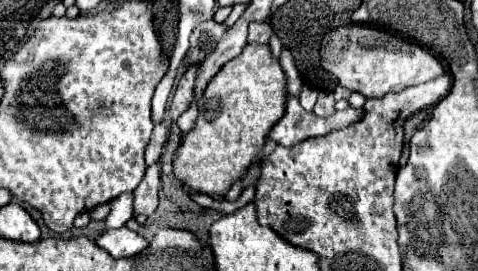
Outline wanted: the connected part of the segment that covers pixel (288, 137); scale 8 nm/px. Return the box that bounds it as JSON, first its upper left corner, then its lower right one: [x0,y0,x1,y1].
[270,96,364,146]

